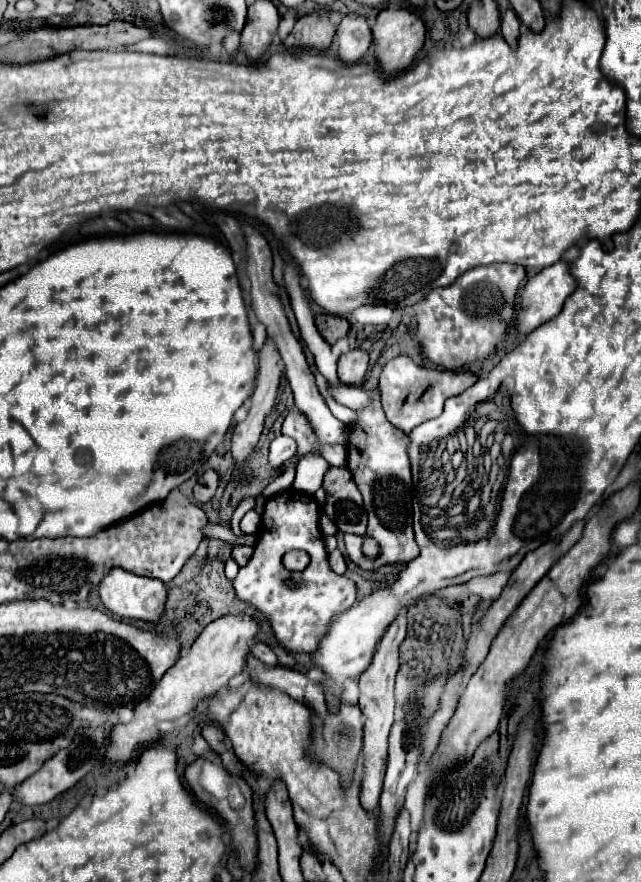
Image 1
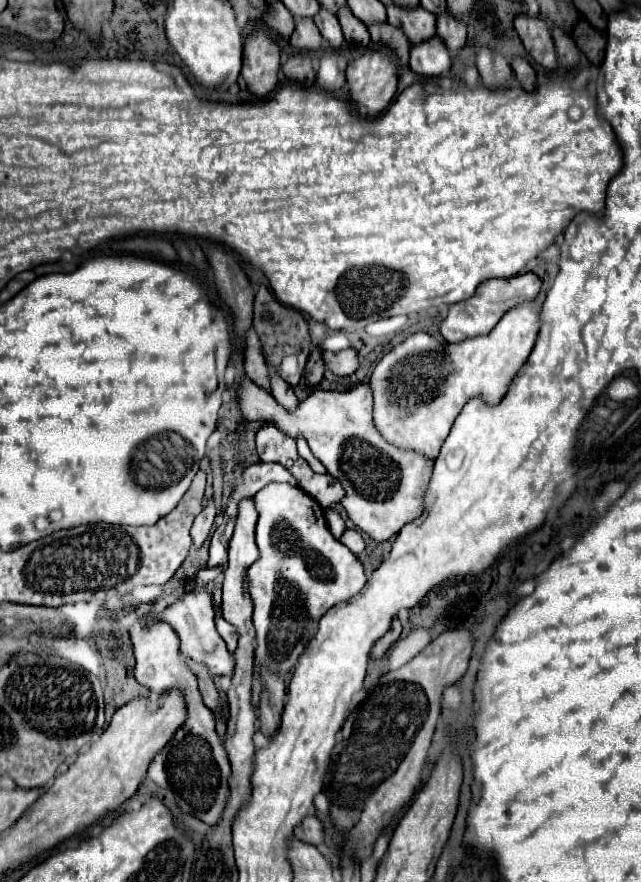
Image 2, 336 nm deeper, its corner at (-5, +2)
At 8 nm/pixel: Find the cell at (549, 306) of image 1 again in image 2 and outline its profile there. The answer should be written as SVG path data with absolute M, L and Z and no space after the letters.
M527 301L509 309L489 335L465 339L463 343L439 345L427 333L407 337L375 365L369 381L375 397L373 417L377 429L393 445L435 459L455 417L471 397L481 395L489 405L503 399L509 381L527 361L539 329L541 313L533 301Z

